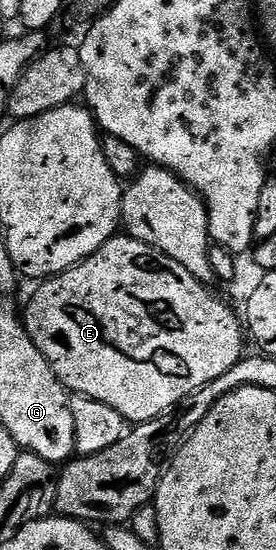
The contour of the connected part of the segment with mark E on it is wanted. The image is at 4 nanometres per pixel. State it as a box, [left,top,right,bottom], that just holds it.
[24,237,244,423]

